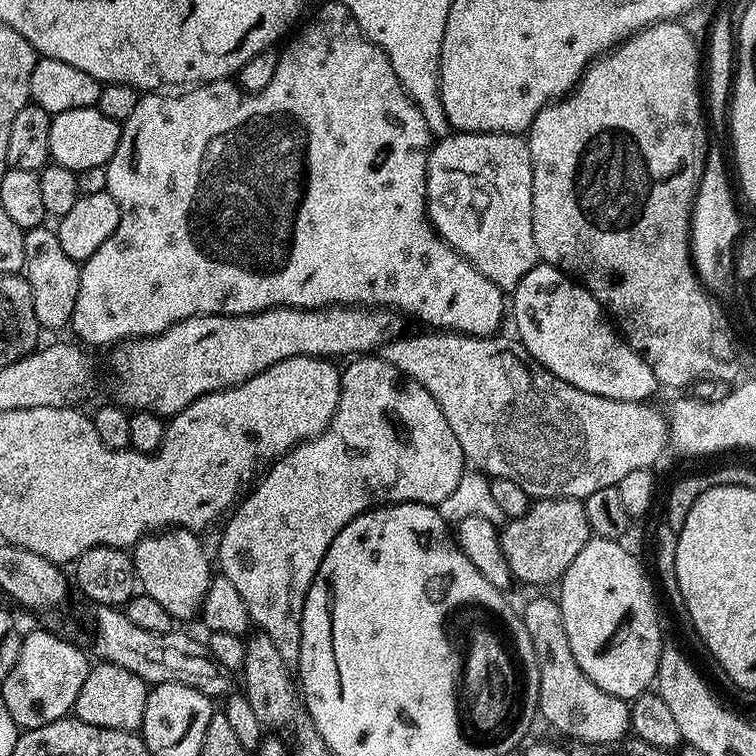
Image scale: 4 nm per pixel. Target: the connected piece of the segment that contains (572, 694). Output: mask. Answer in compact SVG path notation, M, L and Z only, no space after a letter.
M536 596L525 608L522 608L522 619L526 626L526 634L530 634L530 642L534 642L536 661L540 671L539 715L552 728L557 728L564 736L572 740L581 740L584 744L616 744L629 735L630 704L622 698L614 698L614 694L606 694L606 690L598 690L586 674L582 674L582 666L574 662L574 654L570 650L570 638L566 638L566 626L562 626L562 610L559 599L552 596Z

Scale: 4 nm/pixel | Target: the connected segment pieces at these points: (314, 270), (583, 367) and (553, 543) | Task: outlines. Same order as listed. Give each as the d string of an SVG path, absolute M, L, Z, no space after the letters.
M338 2L324 4L321 6L316 20L320 24L310 25L297 40L289 39L287 41L287 44L289 43L288 49L283 49L279 53L277 69L273 78L270 79L270 84L260 92L245 91L239 83L226 79L211 80L208 84L189 87L187 90L181 91L184 92L181 96L141 95L138 106L134 106L134 114L130 114L130 118L126 118L122 122L118 150L114 150L114 154L108 159L106 165L106 173L108 172L106 190L114 198L114 202L118 202L118 210L120 211L118 226L114 230L114 234L110 234L110 238L106 238L106 242L102 242L102 246L98 246L98 250L94 250L94 254L90 254L90 258L80 264L78 302L74 302L74 314L70 325L71 331L76 331L77 337L75 336L75 339L77 341L83 342L85 345L108 344L107 346L116 346L126 340L139 340L142 336L157 336L165 332L170 326L195 316L253 316L256 312L264 312L268 308L317 309L333 306L391 306L401 313L407 314L409 312L410 315L417 316L424 323L424 326L429 329L458 332L465 336L490 336L501 331L500 323L503 322L504 316L506 320L505 289L499 288L494 282L490 282L490 278L486 278L486 274L478 271L465 256L460 255L455 248L448 245L437 234L435 228L432 227L432 223L428 220L428 194L426 192L428 154L434 143L434 137L431 130L426 126L426 118L422 118L422 110L418 110L418 106L406 94L402 82L398 82L398 74L394 74L394 66L390 66L388 55L360 29L358 22L354 22L350 10L346 10L346 6L342 6Z
M537 262L530 274L518 282L510 296L510 316L516 319L515 335L524 343L526 350L530 350L532 357L546 366L550 374L562 378L562 382L570 382L570 386L578 386L578 390L586 390L588 394L626 402L647 401L652 398L648 396L658 391L654 370L650 370L648 363L628 345L594 293L553 264Z
M558 496L554 500L537 499L529 503L522 518L508 520L500 528L502 554L506 554L513 577L524 584L555 585L570 562L578 558L578 550L586 546L591 536L592 528L588 525L584 502L565 496Z

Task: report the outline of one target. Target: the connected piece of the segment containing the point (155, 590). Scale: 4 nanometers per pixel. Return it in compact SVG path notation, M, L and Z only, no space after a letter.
M169 528L143 536L130 552L143 595L159 602L166 609L166 614L170 614L176 622L188 620L195 612L197 615L201 611L204 596L212 585L214 564L209 549L208 552L204 549L200 538L186 528Z

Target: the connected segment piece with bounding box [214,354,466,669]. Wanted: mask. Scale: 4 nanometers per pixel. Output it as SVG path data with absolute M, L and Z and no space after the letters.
M364 354L345 364L340 374L338 406L328 427L314 439L303 440L290 449L260 481L255 481L256 489L249 496L247 493L223 521L224 533L216 552L214 548L219 575L230 578L242 594L242 602L246 602L253 625L274 642L282 662L290 669L300 663L304 603L330 542L361 512L377 506L438 506L466 471L464 451L454 438L454 430L450 430L450 422L446 422L446 414L418 381L408 379L376 354Z

